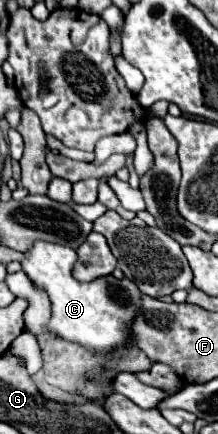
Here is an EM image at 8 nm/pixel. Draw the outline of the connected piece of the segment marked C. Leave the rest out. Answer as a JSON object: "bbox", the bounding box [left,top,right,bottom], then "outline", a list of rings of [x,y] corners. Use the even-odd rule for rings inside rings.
{"bbox":[21,240,141,352],"outline":[[[39,240],[33,242],[33,246],[25,252],[25,258],[21,260],[23,272],[29,274],[29,280],[35,286],[43,288],[51,300],[51,318],[47,322],[47,330],[99,352],[111,352],[125,344],[131,344],[133,340],[129,338],[129,324],[135,312],[141,308],[139,288],[127,278],[117,280],[113,276],[97,278],[89,284],[77,282],[71,276],[75,262],[77,254],[73,248]]]}

